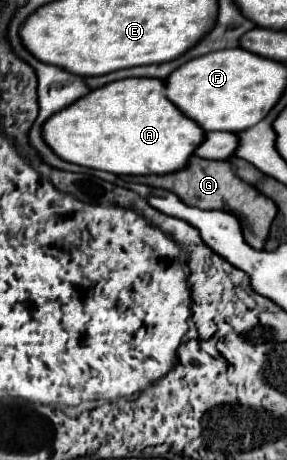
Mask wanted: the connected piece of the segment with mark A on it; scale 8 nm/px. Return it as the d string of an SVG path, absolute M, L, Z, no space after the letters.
M121 79L93 89L81 101L53 113L43 123L41 135L63 161L115 175L159 175L183 169L205 131L165 97L161 79Z

